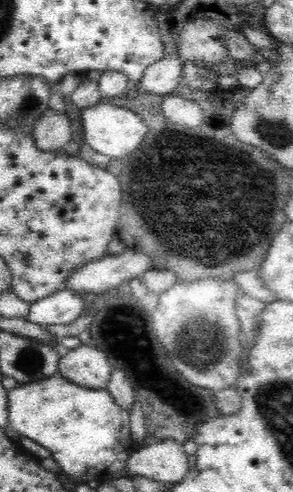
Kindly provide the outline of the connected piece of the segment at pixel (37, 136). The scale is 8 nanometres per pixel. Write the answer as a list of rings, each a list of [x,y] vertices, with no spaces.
[[[47,109],[35,124],[32,132],[32,139],[40,152],[55,152],[67,146],[71,140],[71,120],[67,117],[66,111],[57,112]]]

